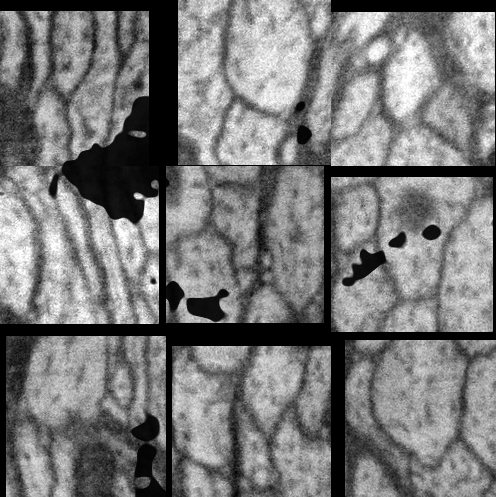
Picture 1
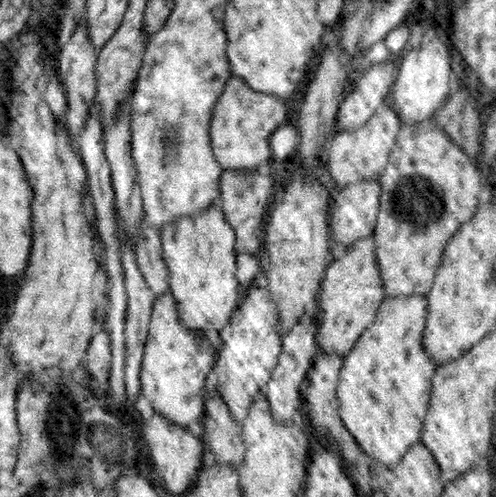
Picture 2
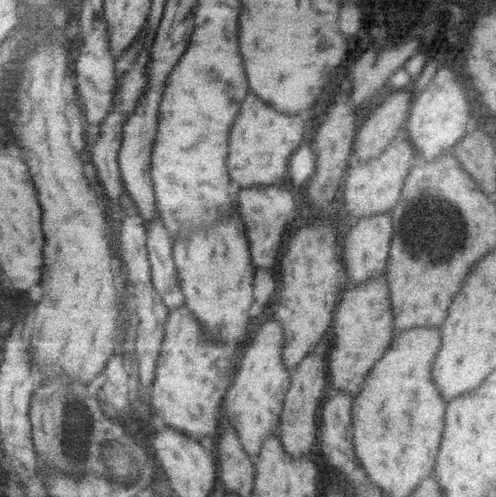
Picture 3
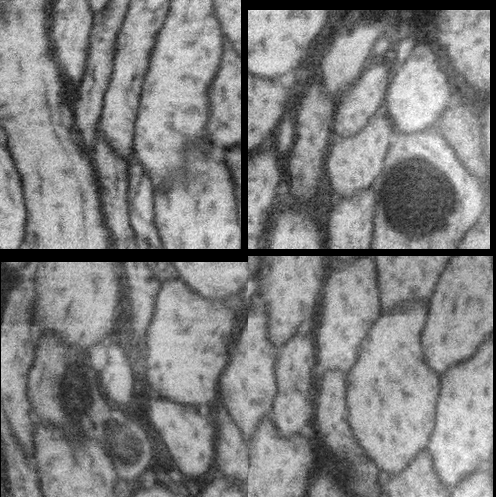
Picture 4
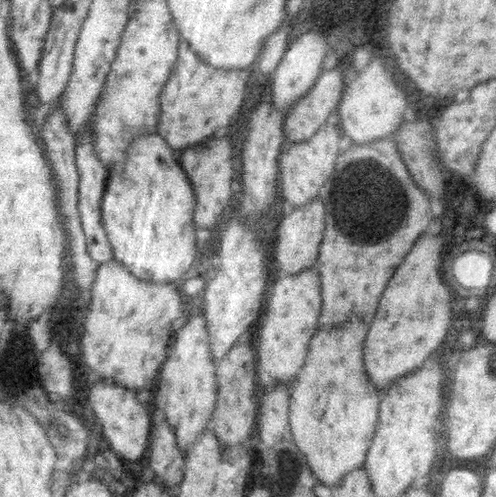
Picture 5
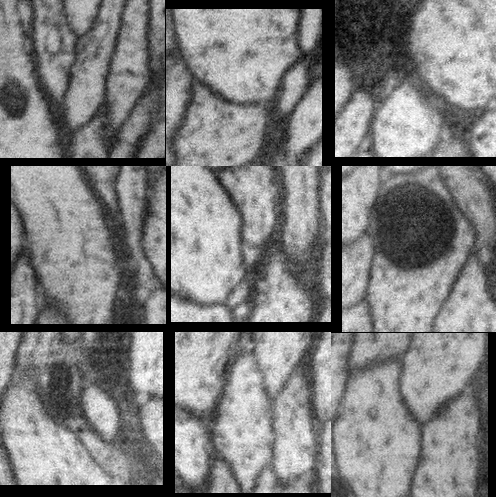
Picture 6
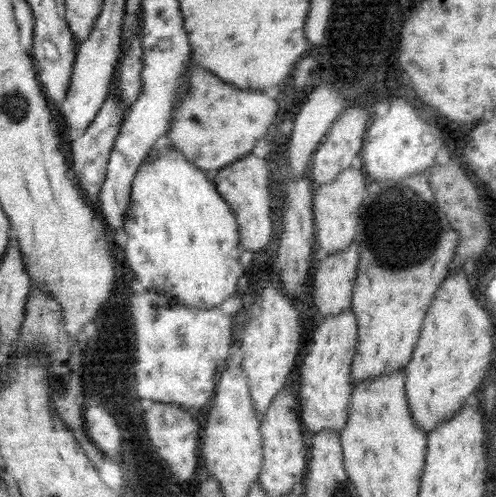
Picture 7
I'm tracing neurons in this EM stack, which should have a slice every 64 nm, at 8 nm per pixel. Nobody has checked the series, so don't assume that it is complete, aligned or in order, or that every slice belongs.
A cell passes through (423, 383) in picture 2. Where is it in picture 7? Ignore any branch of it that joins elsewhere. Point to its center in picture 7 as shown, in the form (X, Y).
(385, 453)

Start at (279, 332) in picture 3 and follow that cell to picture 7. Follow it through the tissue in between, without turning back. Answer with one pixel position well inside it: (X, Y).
(234, 451)

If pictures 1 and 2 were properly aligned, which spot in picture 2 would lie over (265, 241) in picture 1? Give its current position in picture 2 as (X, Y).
(268, 236)

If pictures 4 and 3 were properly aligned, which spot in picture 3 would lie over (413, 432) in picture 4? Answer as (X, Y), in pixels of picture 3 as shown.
(416, 467)

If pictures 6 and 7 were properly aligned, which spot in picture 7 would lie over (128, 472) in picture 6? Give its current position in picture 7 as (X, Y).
(131, 484)

